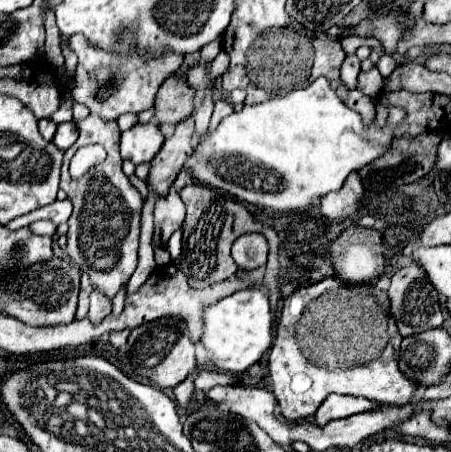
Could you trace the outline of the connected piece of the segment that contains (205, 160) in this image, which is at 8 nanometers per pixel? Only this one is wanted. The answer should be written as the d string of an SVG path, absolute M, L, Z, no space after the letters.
M316 78L308 88L292 90L286 96L276 96L262 104L246 104L238 114L234 112L226 116L218 124L216 132L208 134L206 142L196 146L196 164L190 168L190 172L196 180L204 180L212 188L232 192L232 196L262 208L272 208L280 212L308 210L316 198L340 190L348 174L364 168L364 164L370 164L372 160L376 160L376 156L384 156L394 140L394 130L398 128L398 124L404 122L404 118L404 108L388 106L388 118L382 128L378 128L376 118L372 120L372 124L364 124L360 120L360 114L348 108L336 96L336 92L332 92L328 80Z

